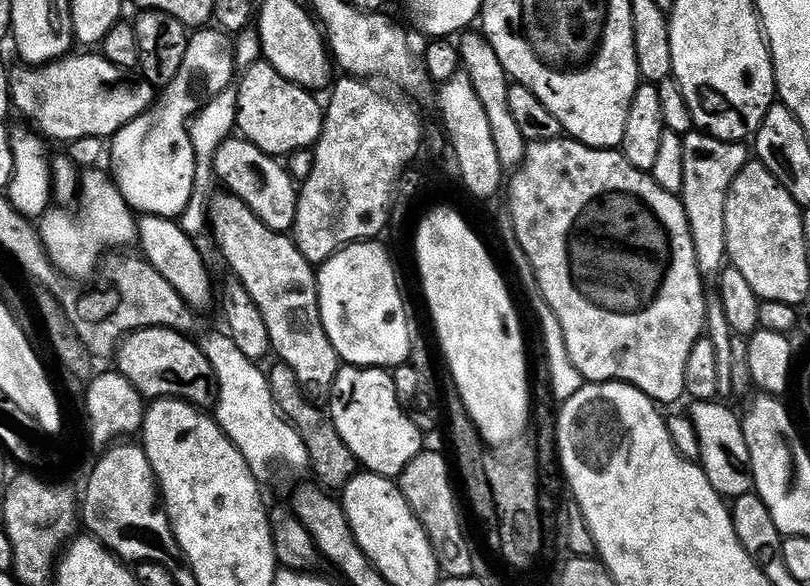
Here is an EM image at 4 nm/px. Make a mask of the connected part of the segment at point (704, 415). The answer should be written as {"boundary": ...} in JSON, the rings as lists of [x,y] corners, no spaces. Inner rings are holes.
{"boundary":[[[696,402],[692,408],[692,428],[700,443],[699,463],[710,478],[714,490],[725,498],[747,496],[753,491],[750,450],[746,446],[744,425],[739,415],[735,416],[721,402]]]}

